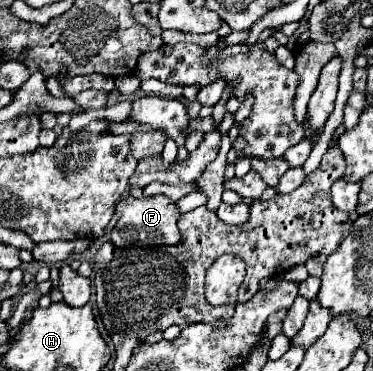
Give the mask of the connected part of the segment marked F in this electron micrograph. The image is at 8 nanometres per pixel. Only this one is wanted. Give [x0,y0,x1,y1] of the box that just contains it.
[111,195,181,247]

